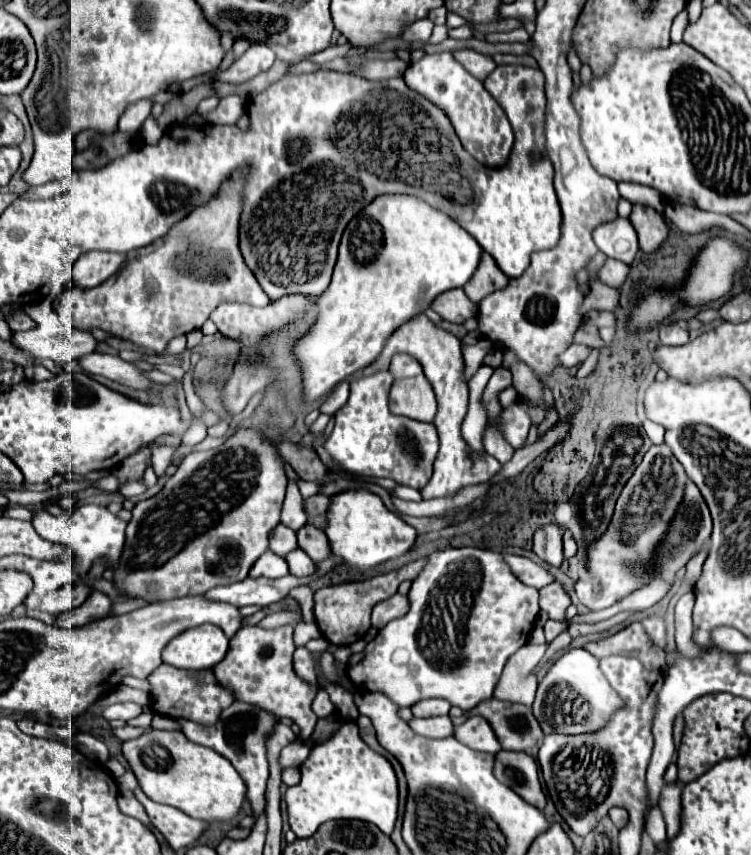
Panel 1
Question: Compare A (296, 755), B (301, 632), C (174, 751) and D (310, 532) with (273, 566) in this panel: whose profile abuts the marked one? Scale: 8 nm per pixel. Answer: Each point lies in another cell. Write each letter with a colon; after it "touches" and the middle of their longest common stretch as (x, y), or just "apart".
A: apart
B: apart
C: apart
D: apart

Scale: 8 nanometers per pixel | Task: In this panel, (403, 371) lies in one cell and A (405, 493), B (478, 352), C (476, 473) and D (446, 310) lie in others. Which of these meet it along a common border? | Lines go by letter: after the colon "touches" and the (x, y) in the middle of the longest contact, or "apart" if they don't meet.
A: apart
B: apart
C: touches (409, 355)
D: apart

